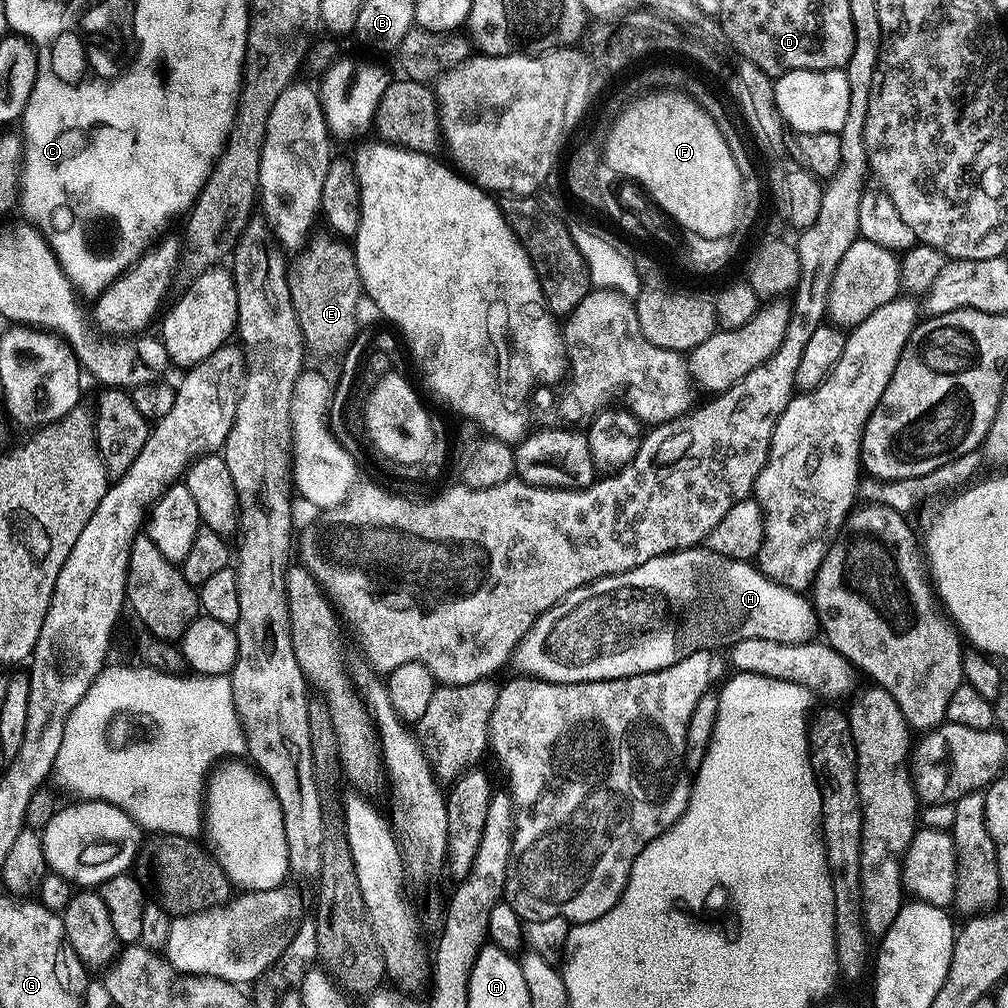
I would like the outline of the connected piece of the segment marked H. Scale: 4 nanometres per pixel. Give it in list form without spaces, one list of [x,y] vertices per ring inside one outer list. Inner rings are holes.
[[[707,546],[683,548],[681,552],[668,552],[664,556],[650,558],[650,562],[642,562],[642,566],[638,566],[629,572],[604,576],[600,580],[595,580],[592,584],[587,584],[578,590],[574,590],[566,598],[559,600],[553,608],[546,610],[536,620],[535,626],[524,636],[524,640],[516,648],[514,664],[520,667],[519,671],[521,673],[541,680],[553,680],[559,684],[577,684],[578,682],[626,678],[634,674],[646,674],[654,670],[662,670],[666,666],[674,666],[674,662],[682,662],[682,658],[686,658],[695,652],[716,650],[719,644],[725,643],[724,645],[727,645],[729,642],[735,641],[737,637],[741,640],[746,638],[766,638],[774,642],[802,644],[811,641],[815,637],[812,635],[817,635],[818,632],[818,621],[813,601],[809,597],[807,600],[806,597],[807,595],[790,590],[776,580],[772,580],[765,572],[760,571],[755,563],[747,560],[732,560],[728,556],[712,551]]]

